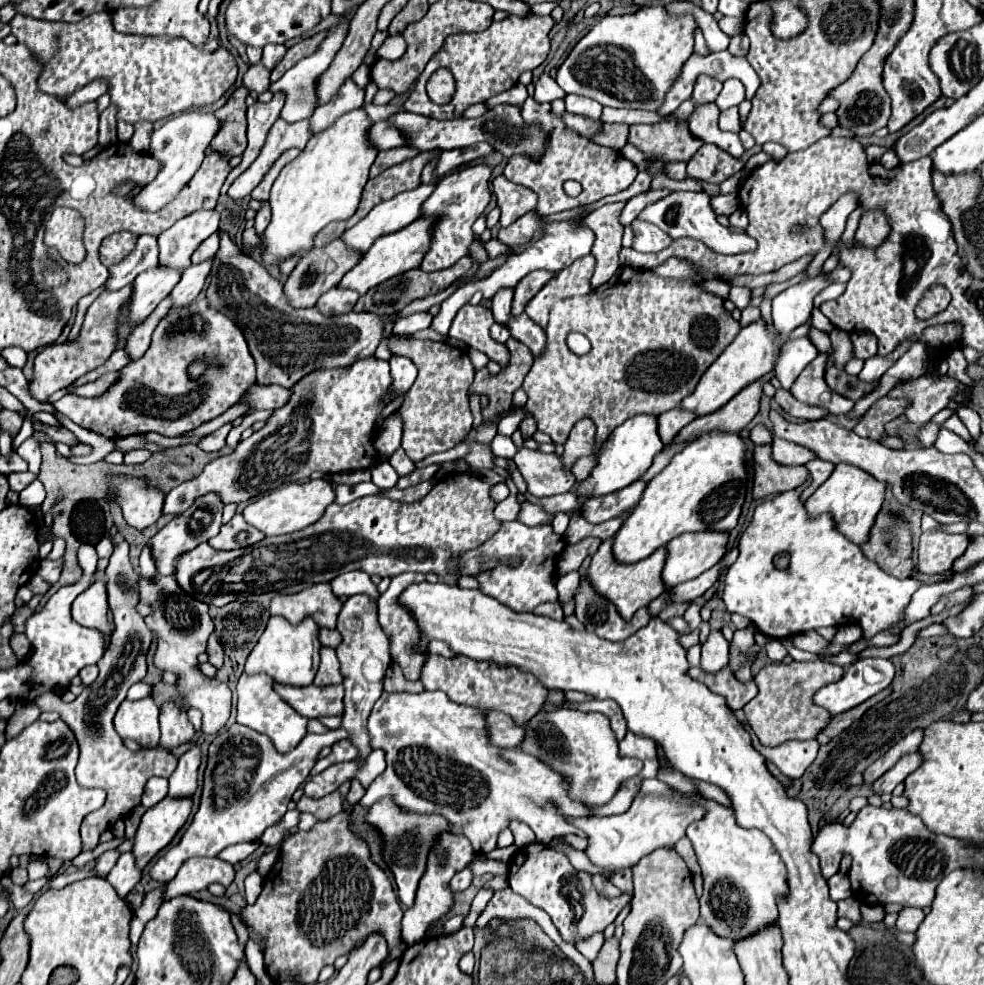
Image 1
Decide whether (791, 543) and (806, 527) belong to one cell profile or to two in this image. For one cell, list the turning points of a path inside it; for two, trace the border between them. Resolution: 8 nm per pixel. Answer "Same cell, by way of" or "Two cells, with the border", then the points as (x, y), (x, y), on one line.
Same cell, by way of (799, 536)

